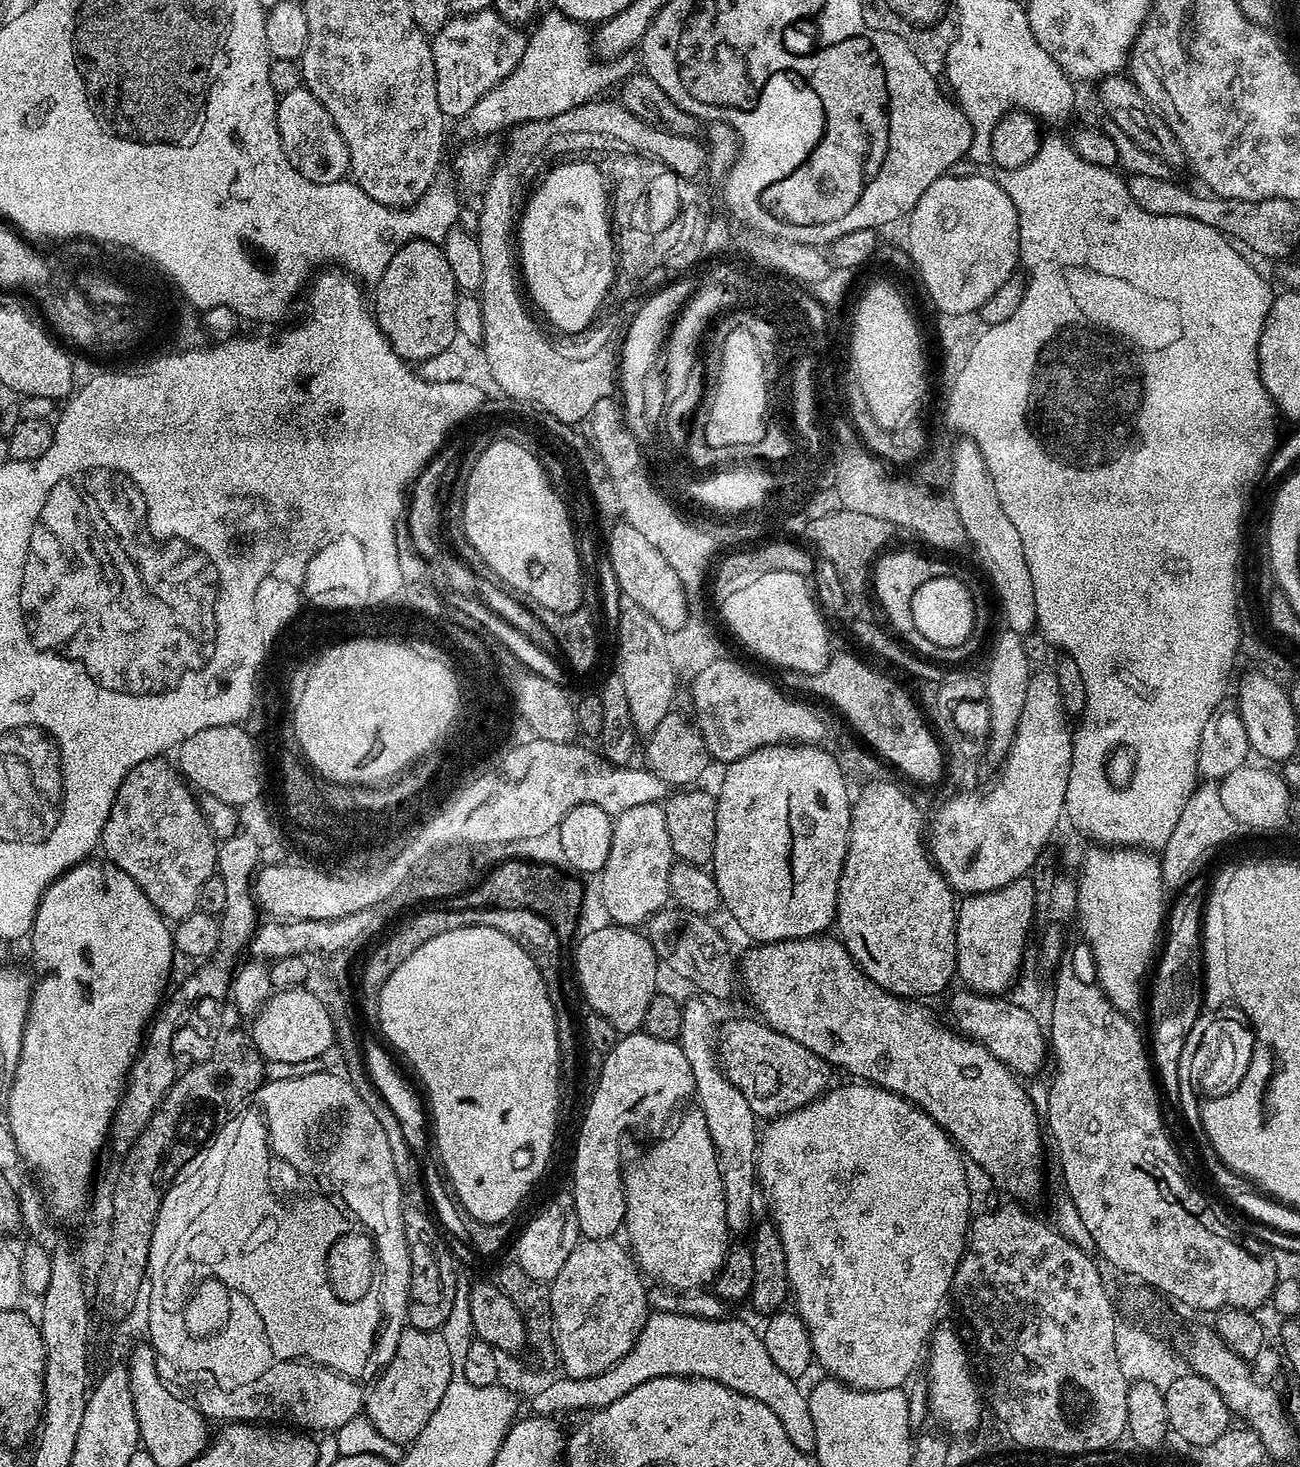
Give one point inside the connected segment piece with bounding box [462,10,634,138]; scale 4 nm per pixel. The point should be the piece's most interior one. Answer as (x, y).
(557, 71)

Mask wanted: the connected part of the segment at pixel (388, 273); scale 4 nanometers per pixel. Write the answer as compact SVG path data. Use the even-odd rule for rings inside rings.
M412 240L406 246L402 246L398 250L398 254L394 254L394 258L390 258L390 266L386 266L386 270L380 275L380 279L375 281L376 288L376 304L374 300L374 315L378 326L382 330L382 334L390 342L390 346L403 360L409 362L419 362L426 358L434 358L434 354L442 354L442 350L453 347L456 340L456 296L458 297L458 289L454 282L454 273L450 270L450 262L446 262L444 250L440 244L435 244L429 240Z

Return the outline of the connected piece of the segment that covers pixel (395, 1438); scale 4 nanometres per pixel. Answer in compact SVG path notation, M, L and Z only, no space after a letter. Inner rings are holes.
M405 1327L405 1332L396 1340L392 1361L376 1380L376 1385L366 1392L363 1411L382 1437L401 1446L407 1446L422 1434L422 1426L430 1422L430 1414L438 1410L446 1386L450 1386L454 1375L454 1352L448 1349L439 1331L427 1332Z

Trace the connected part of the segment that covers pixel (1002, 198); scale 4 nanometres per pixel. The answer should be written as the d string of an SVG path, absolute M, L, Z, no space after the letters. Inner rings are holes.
M945 174L930 182L930 186L926 186L926 194L922 194L912 207L912 246L909 250L914 251L924 278L941 308L948 312L976 314L982 302L993 296L998 286L1014 275L1020 264L1018 214L1014 210L1014 202L1010 202L1006 190L1002 190L999 179L952 175L956 174Z

